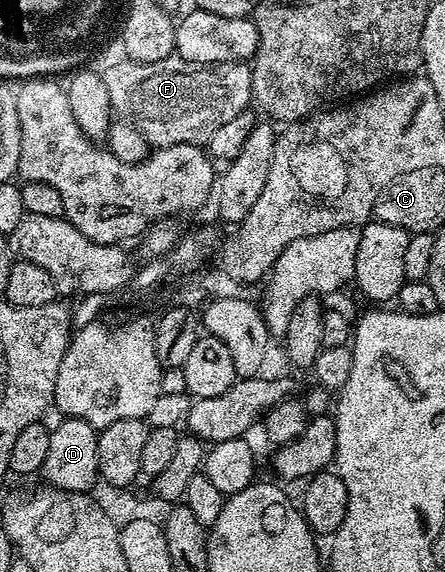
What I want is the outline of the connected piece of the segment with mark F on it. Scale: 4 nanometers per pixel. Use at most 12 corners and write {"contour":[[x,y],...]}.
{"contour":[[131,58],[101,78],[154,148],[251,107],[246,62]]}

